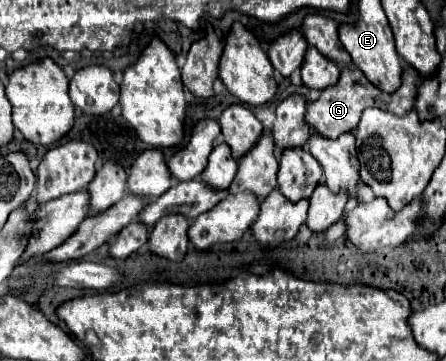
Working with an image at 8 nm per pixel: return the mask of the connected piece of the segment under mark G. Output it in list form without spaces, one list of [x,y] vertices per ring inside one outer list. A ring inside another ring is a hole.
[[[406,65],[398,91],[386,93],[386,91],[378,91],[378,87],[370,85],[370,81],[356,67],[342,67],[338,83],[334,83],[334,87],[326,87],[326,91],[322,91],[320,99],[308,105],[306,123],[314,131],[322,133],[324,137],[336,139],[338,135],[356,129],[356,125],[360,121],[360,115],[362,115],[362,111],[366,107],[380,107],[380,109],[388,109],[388,111],[392,111],[396,115],[404,115],[414,107],[414,99],[418,95],[418,85],[416,85],[418,79],[420,79],[418,71],[414,67],[410,67],[410,65]]]

